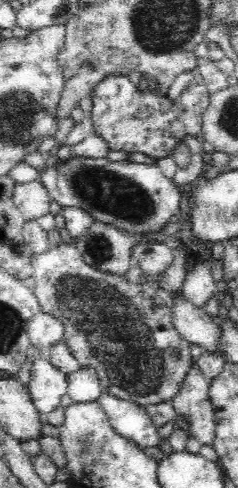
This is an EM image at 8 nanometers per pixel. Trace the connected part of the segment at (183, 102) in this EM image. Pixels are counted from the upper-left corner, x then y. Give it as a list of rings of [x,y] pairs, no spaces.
[[[196,72],[180,97],[173,101],[166,95],[145,86],[136,86],[123,75],[110,75],[100,81],[92,91],[93,107],[91,119],[96,135],[108,141],[112,150],[128,153],[144,153],[155,161],[172,156],[186,136],[200,135],[202,115],[209,106],[211,96],[208,93],[202,75]]]

